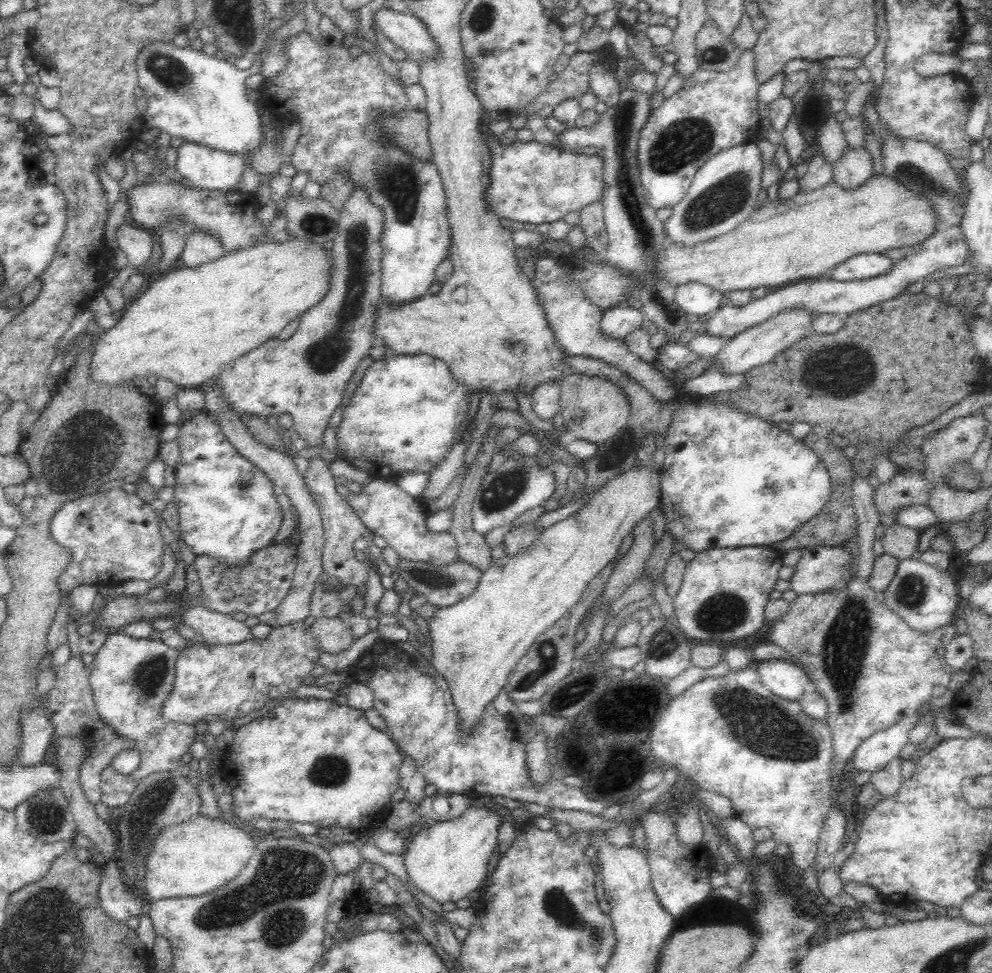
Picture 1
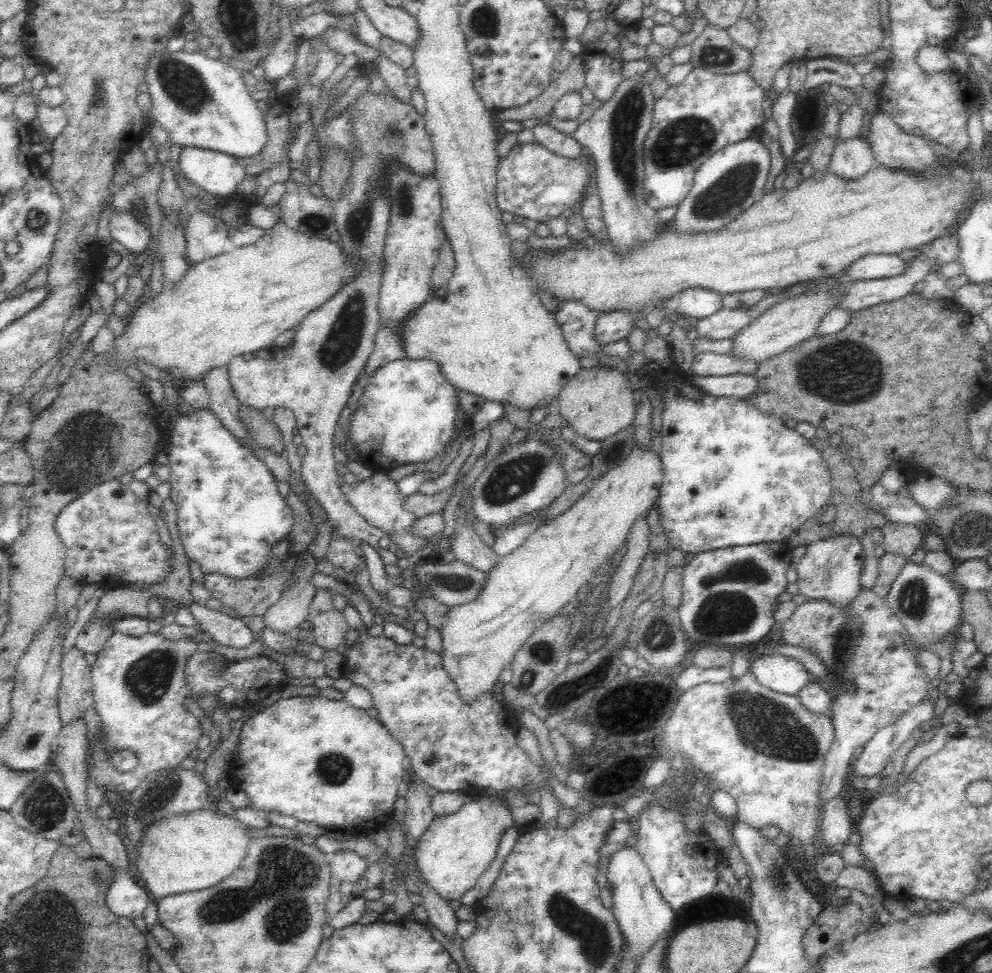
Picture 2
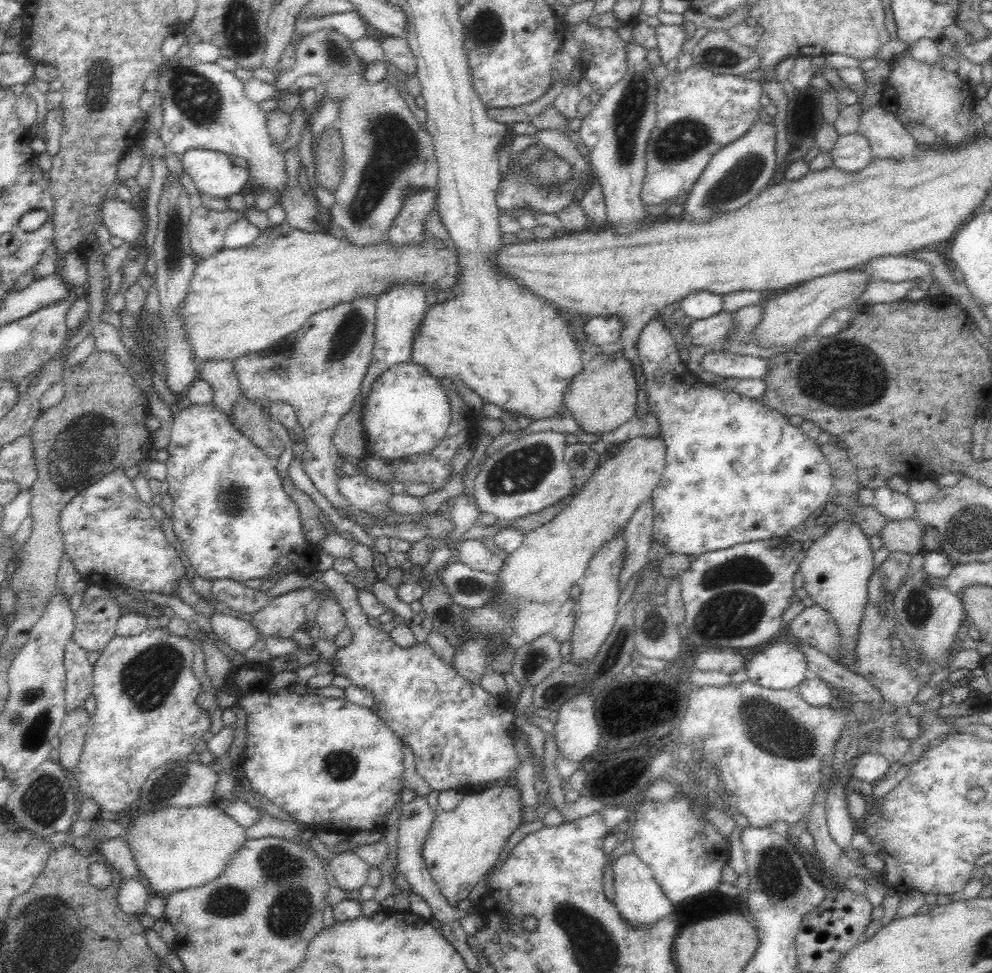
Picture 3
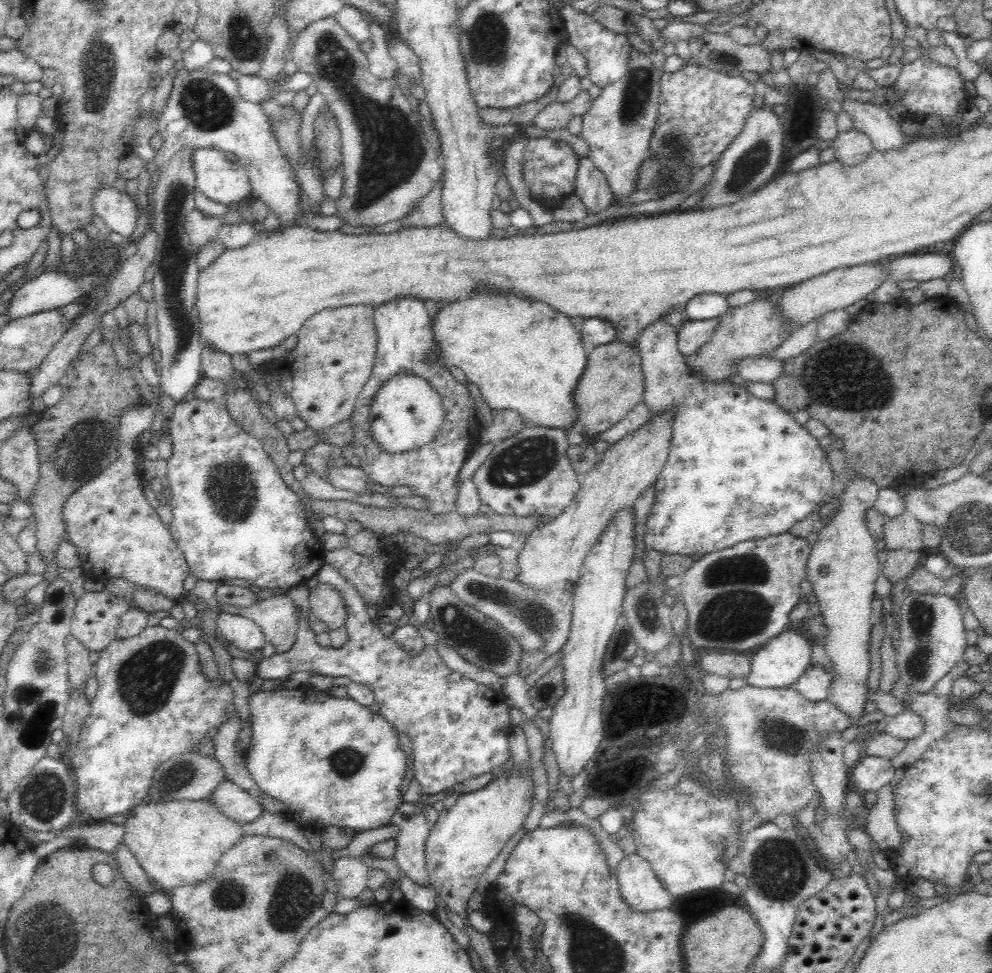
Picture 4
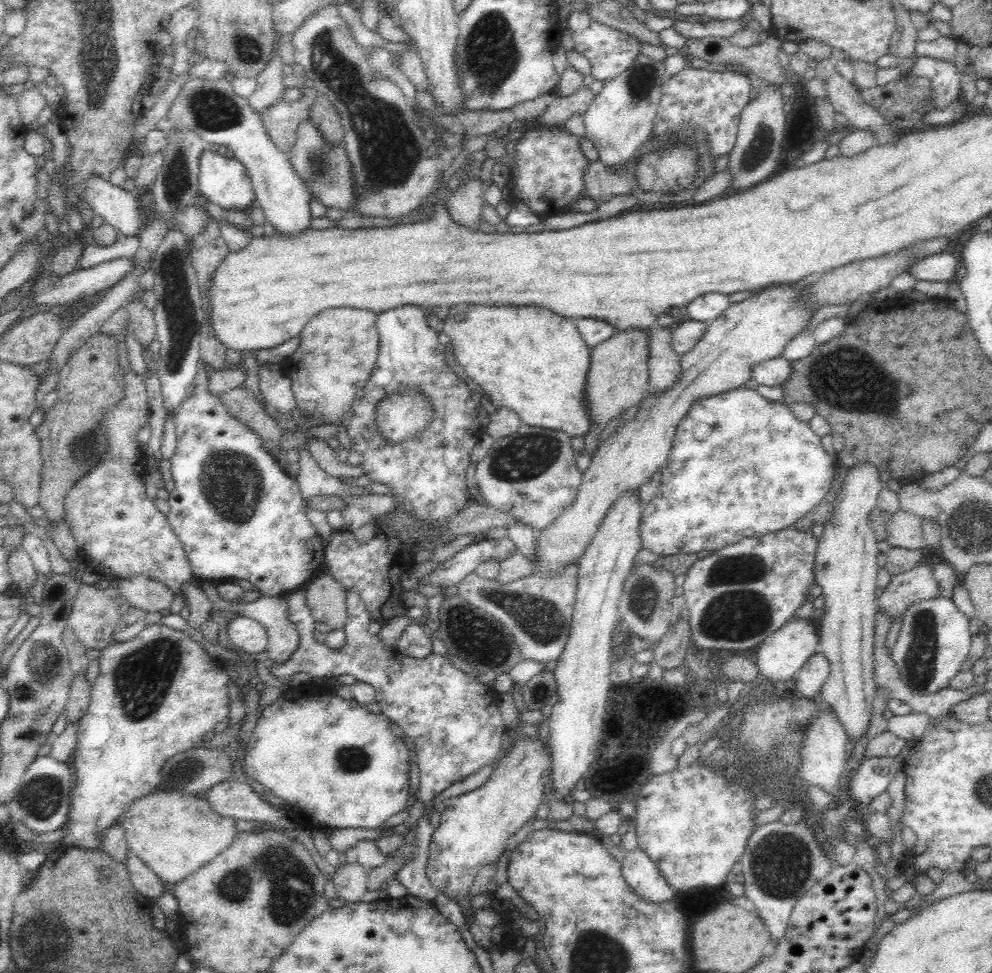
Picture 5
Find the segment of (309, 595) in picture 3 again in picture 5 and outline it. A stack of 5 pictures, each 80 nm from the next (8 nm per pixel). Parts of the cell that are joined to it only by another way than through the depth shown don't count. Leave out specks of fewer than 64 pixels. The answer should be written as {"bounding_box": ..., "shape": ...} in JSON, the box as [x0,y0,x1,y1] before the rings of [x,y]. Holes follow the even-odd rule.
{"bounding_box":[204,585,300,662],"shape":[[[208,585],[204,591],[212,603],[212,610],[230,611],[230,613],[242,614],[245,617],[256,620],[256,622],[259,622],[259,624],[264,627],[264,630],[266,630],[268,635],[267,651],[269,654],[269,660],[273,660],[273,662],[284,662],[284,660],[288,660],[288,656],[296,650],[300,635],[298,635],[296,628],[294,628],[293,622],[288,618],[286,595],[262,595],[257,598],[257,600],[251,602],[230,602],[224,600],[219,595],[216,585]]]}

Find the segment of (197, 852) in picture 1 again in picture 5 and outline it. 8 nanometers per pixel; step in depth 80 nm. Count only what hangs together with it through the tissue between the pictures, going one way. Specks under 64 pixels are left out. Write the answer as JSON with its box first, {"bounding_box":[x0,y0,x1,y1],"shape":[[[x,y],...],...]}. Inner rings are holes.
{"bounding_box":[122,791,239,888],"shape":[[[152,791],[135,800],[122,820],[128,849],[169,888],[220,856],[239,834],[234,818],[218,815],[204,796]]]}

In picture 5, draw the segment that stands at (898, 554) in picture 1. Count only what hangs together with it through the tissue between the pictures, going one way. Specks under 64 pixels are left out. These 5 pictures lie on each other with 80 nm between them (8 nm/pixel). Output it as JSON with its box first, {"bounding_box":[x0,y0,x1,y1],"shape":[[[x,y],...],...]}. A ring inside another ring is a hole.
{"bounding_box":[887,510,923,550],"shape":[[[898,510],[888,519],[887,542],[890,547],[900,547],[908,550],[921,549],[923,541],[922,519],[917,514]]]}

